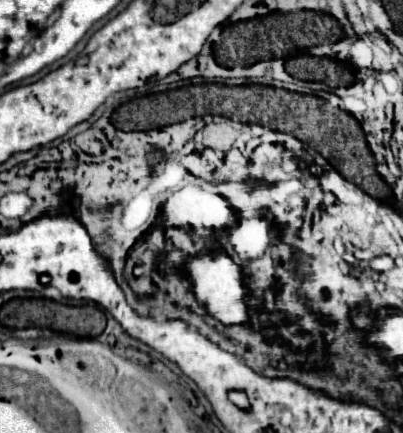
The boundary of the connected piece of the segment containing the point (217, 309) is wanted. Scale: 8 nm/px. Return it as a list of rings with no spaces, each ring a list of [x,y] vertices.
[[[196,257],[186,265],[188,273],[190,273],[190,281],[192,281],[192,291],[196,295],[196,299],[200,303],[204,303],[204,307],[208,309],[208,313],[212,317],[216,317],[220,323],[224,325],[232,325],[232,323],[246,323],[248,321],[248,311],[244,305],[244,271],[240,269],[240,265],[236,265],[232,259],[228,257],[220,257],[220,259],[212,259],[212,257]]]

